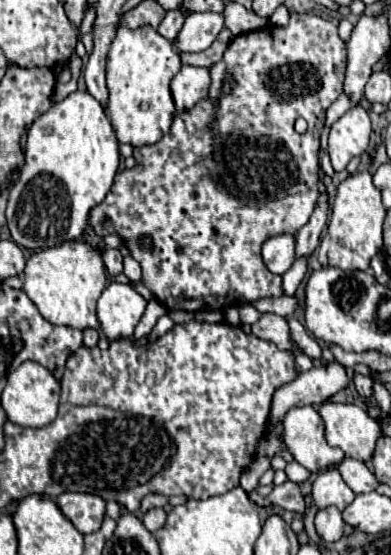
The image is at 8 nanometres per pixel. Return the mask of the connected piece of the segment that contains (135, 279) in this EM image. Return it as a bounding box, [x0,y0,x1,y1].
[123,256,143,284]

